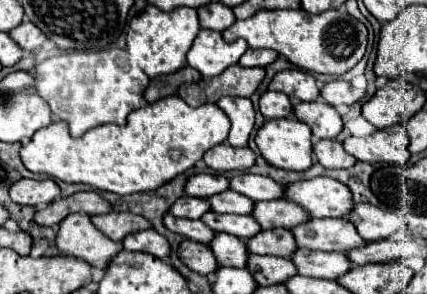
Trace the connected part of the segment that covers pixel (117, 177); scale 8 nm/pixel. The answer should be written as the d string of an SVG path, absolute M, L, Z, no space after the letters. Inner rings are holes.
M168 96L154 104L146 104L134 110L128 116L126 126L116 126L116 124L96 126L80 138L72 138L68 134L66 122L54 122L46 126L44 130L40 130L38 134L34 134L30 142L22 146L20 156L22 156L24 166L34 174L46 174L62 182L80 182L80 184L88 184L98 190L108 190L108 192L126 196L134 192L156 190L164 182L170 182L178 174L186 172L204 156L206 150L210 150L216 144L226 142L228 130L230 130L230 122L228 118L224 118L224 112L216 104L204 104L200 108L192 108L180 96ZM174 150L178 150L178 160L174 160L172 156Z

